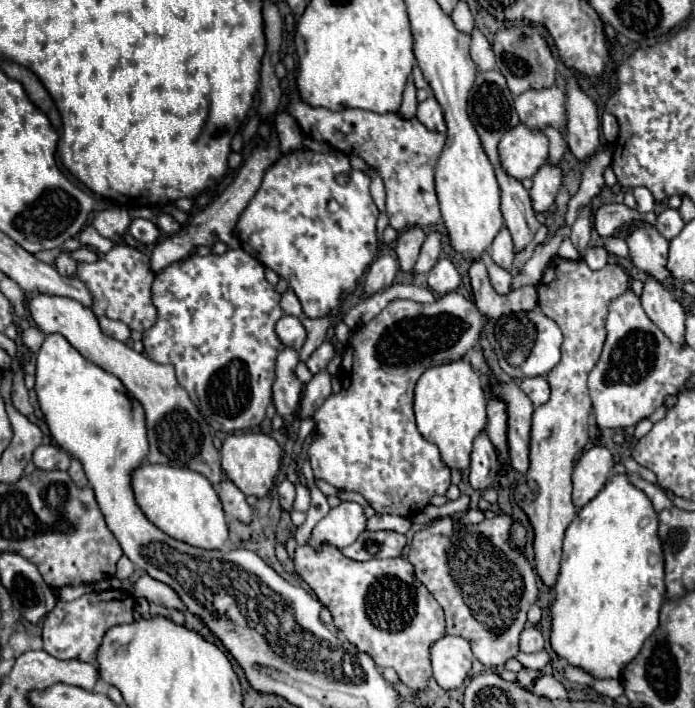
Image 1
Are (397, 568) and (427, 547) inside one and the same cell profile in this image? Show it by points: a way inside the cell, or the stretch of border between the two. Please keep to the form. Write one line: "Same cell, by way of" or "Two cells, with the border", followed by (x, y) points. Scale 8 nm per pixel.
Two cells, with the border (408, 558), (414, 565), (415, 577), (431, 592), (431, 595), (437, 599), (439, 605), (443, 607), (446, 617), (446, 632)

